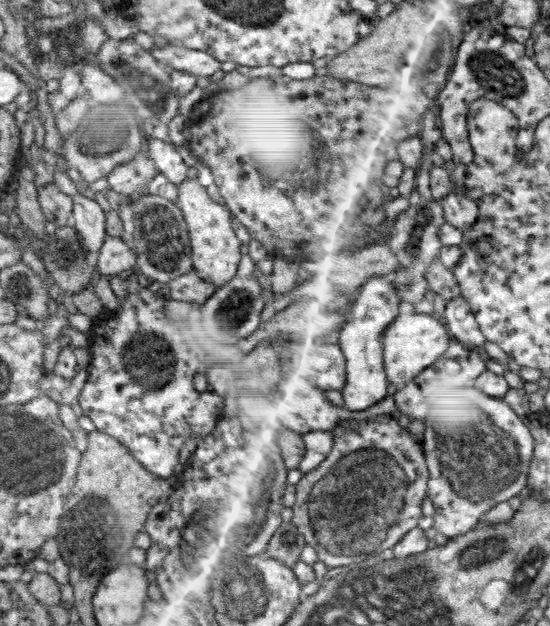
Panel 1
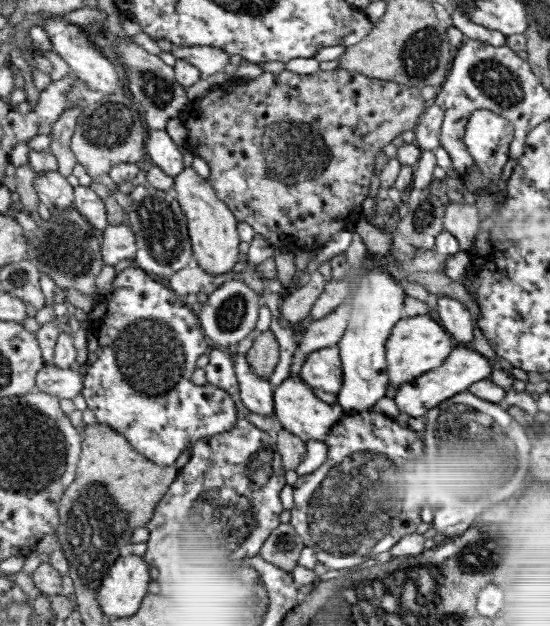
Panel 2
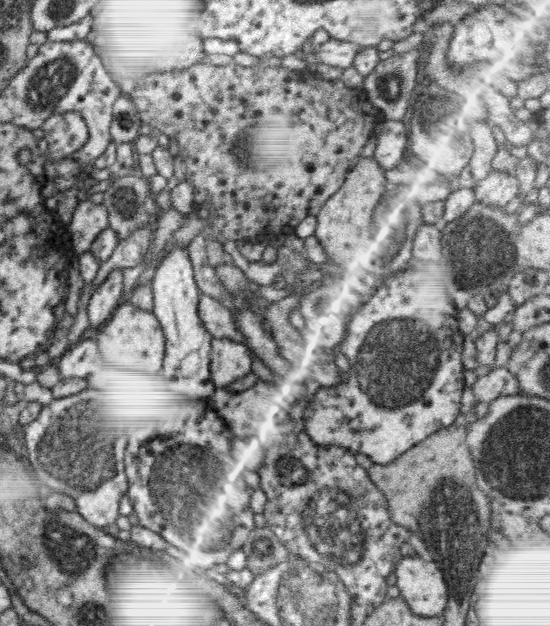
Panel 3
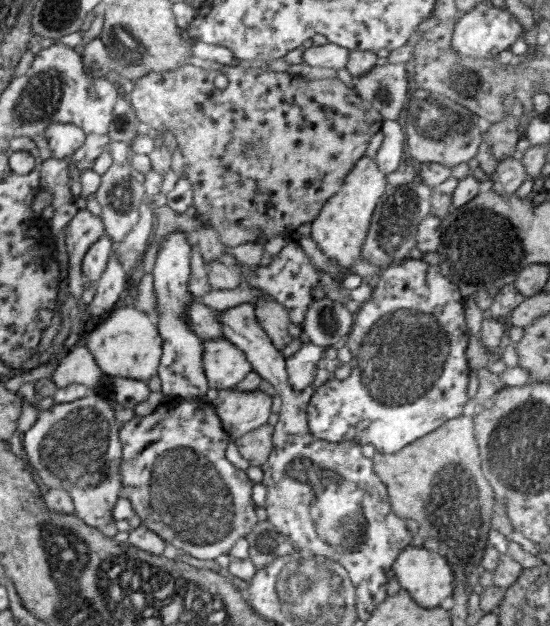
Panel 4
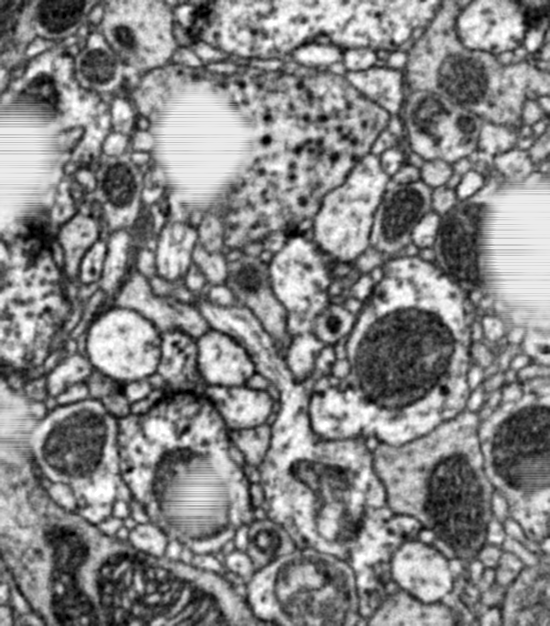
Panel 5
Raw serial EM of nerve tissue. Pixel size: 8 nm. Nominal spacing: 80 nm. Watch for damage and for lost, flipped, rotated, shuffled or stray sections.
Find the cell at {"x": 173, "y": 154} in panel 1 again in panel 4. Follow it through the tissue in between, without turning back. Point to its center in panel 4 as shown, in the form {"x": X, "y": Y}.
{"x": 389, "y": 156}

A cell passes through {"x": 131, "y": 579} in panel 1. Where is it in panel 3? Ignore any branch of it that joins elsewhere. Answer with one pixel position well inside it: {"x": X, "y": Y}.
{"x": 419, "y": 583}

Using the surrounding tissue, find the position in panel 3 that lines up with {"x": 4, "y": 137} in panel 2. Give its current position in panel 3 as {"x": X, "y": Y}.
{"x": 542, "y": 142}

